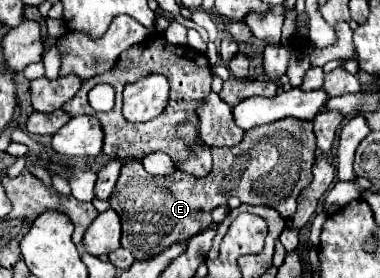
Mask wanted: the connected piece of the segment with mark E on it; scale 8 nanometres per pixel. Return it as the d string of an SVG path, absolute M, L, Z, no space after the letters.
M288 117L244 131L242 141L234 147L212 147L210 151L214 167L208 177L202 179L178 171L170 175L150 175L136 159L124 163L108 203L122 223L122 247L136 259L158 255L164 247L176 243L176 239L186 239L208 227L210 211L218 205L226 205L230 191L240 197L242 203L266 205L276 209L284 219L290 219L296 211L298 193L312 181L316 137L312 121Z

